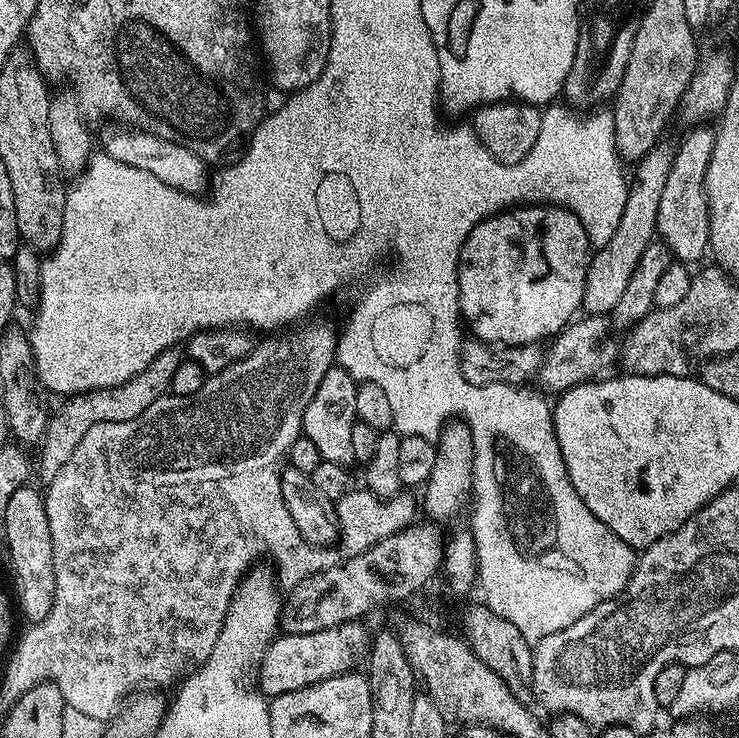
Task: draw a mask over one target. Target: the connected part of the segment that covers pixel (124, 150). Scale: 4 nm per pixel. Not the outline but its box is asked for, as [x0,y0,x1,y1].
[98,122,210,194]

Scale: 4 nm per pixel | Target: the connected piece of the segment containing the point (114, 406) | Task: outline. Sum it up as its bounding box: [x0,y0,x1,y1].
[38,347,182,483]

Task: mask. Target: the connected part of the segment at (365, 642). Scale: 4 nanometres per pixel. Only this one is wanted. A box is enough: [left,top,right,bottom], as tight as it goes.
[258,620,370,697]

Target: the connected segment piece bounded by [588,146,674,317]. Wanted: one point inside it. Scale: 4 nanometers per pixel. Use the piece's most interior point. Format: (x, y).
(611, 267)

